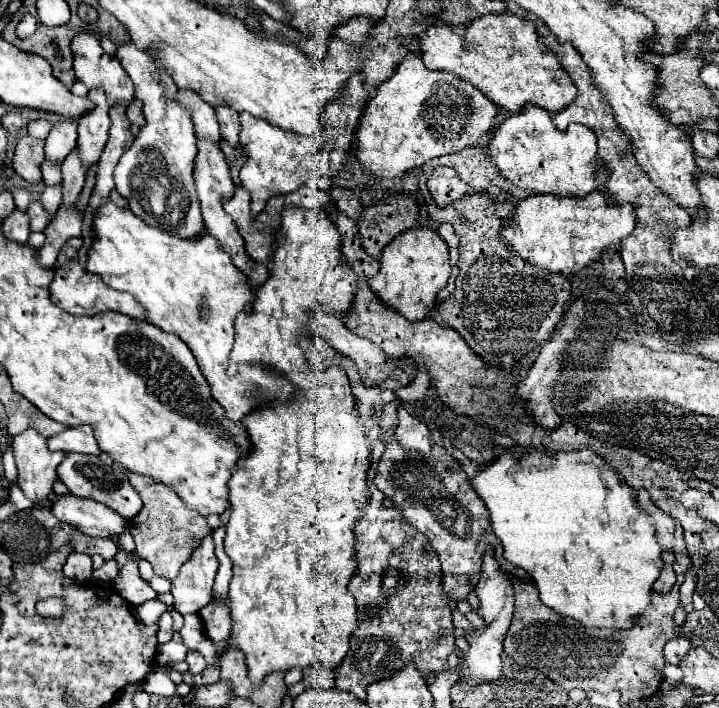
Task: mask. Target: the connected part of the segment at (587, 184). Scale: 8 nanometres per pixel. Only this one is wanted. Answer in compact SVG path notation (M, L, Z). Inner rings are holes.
M526 105L518 115L498 123L484 151L506 181L538 195L586 197L606 183L606 173L598 167L598 145L592 129L574 123L562 133L552 123L552 115L546 109L534 109L534 105Z

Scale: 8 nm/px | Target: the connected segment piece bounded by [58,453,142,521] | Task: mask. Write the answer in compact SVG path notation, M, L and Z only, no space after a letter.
M82 453L66 455L66 459L58 467L58 477L60 477L62 483L66 483L66 487L76 497L84 497L84 499L92 499L92 501L104 503L110 509L118 511L128 521L134 519L138 515L138 511L142 509L142 501L140 501L138 493L132 489L132 485L128 483L126 471L122 467L118 467L118 465L104 465L94 455L82 455Z

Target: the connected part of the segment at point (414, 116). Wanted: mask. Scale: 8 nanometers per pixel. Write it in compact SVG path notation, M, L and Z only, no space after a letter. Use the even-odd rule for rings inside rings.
M408 55L402 65L398 65L394 77L384 81L376 89L376 95L368 101L356 133L356 157L360 165L366 167L374 177L396 179L434 157L458 153L466 147L476 145L480 137L492 129L496 113L498 107L494 107L488 97L482 97L482 93L478 93L478 89L474 89L470 83L456 79L454 73L430 71L422 65L420 55Z

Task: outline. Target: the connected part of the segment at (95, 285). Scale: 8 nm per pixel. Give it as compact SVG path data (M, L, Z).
M70 259L68 263L54 267L54 279L50 283L50 299L54 305L72 315L96 315L104 311L118 311L134 319L144 319L142 307L134 301L134 297L130 297L128 293L118 293L108 286L107 291L104 289L106 290L106 285L100 277L92 276L92 273L84 271L84 267L76 259Z

